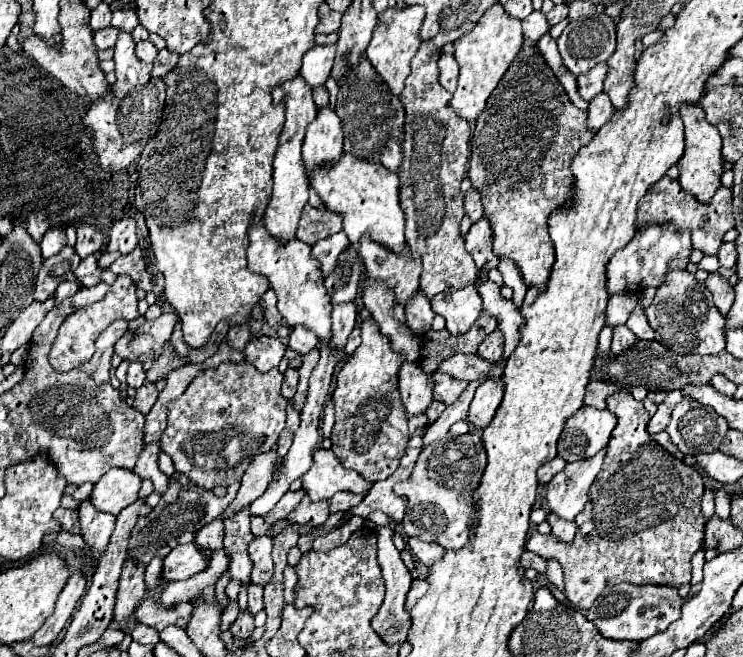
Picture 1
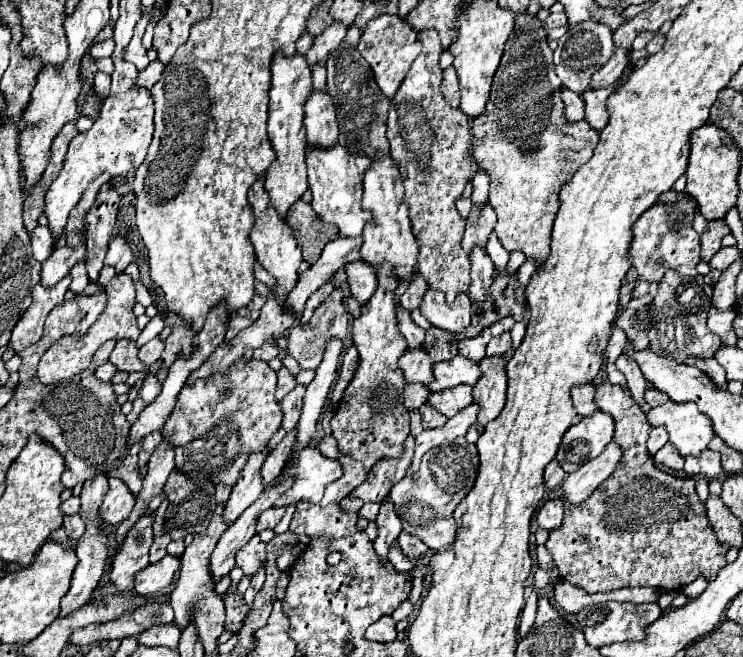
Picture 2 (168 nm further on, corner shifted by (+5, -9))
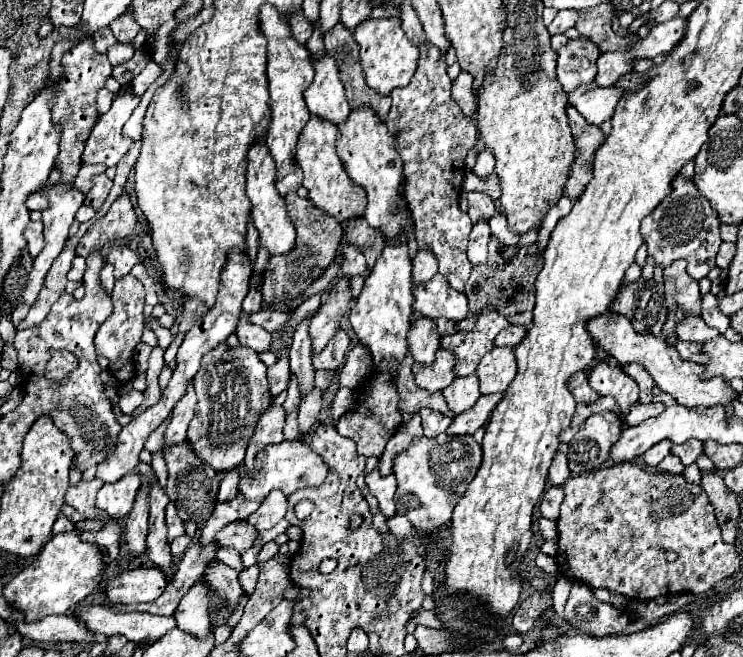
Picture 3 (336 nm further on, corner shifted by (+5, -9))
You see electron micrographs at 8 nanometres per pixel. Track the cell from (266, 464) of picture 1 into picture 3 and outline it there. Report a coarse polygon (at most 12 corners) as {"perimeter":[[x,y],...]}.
{"perimeter":[[315,387],[301,399],[301,433],[311,431],[317,423],[323,391]]}

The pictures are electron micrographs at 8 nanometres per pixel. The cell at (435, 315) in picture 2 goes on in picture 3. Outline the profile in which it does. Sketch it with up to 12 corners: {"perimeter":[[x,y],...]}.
{"perimeter":[[441,273],[417,285],[413,309],[431,319],[461,321],[465,293]]}

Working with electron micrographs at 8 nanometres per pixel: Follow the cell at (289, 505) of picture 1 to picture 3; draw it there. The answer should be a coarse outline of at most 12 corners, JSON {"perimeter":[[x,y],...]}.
{"perimeter":[[271,491],[247,521],[257,531],[275,527],[285,517],[287,497]]}

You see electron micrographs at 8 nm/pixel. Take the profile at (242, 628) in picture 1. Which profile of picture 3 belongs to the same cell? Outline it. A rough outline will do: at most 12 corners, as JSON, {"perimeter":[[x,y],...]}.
{"perimeter":[[219,559],[207,563],[203,579],[215,597],[235,609],[243,597],[239,573]]}

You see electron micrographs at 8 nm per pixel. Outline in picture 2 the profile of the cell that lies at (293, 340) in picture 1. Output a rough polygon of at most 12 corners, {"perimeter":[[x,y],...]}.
{"perimeter":[[337,287],[307,325],[289,329],[287,351],[315,369],[325,341],[349,337],[349,311]]}

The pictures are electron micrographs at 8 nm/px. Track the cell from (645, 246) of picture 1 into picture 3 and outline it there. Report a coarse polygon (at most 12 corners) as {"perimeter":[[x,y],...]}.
{"perimeter":[[681,173],[641,221],[647,253],[695,281],[723,243],[715,209]]}

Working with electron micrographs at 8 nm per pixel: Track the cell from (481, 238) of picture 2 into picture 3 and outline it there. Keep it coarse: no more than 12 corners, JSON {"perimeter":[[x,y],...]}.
{"perimeter":[[467,193],[469,217],[491,217],[497,207],[487,193]]}

